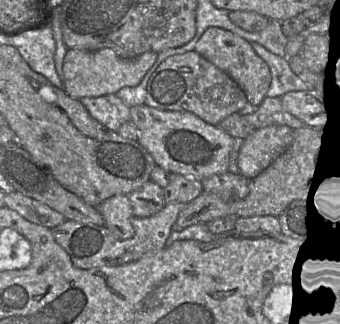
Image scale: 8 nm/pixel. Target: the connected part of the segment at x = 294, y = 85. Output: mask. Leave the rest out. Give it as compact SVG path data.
M253 42L252 46L256 53L266 61L270 69L271 82L267 96L281 97L288 91L312 87L311 80L304 80L292 71L287 57L279 56L257 42Z

